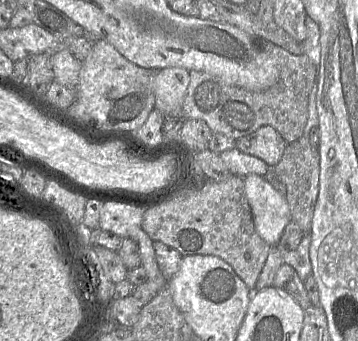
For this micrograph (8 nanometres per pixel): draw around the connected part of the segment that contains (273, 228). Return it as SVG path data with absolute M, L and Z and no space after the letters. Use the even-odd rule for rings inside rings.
M249 174L243 182L255 230L263 241L275 247L286 225L292 220L288 202L262 176Z

